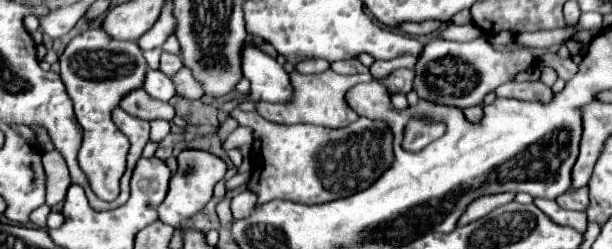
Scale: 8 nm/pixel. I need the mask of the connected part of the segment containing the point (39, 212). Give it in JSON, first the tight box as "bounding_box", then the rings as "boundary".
{"bounding_box":[30,204,51,228],"boundary":[[[43,204],[31,213],[30,221],[36,227],[46,228],[47,217],[50,212],[51,208],[47,204]]]}

